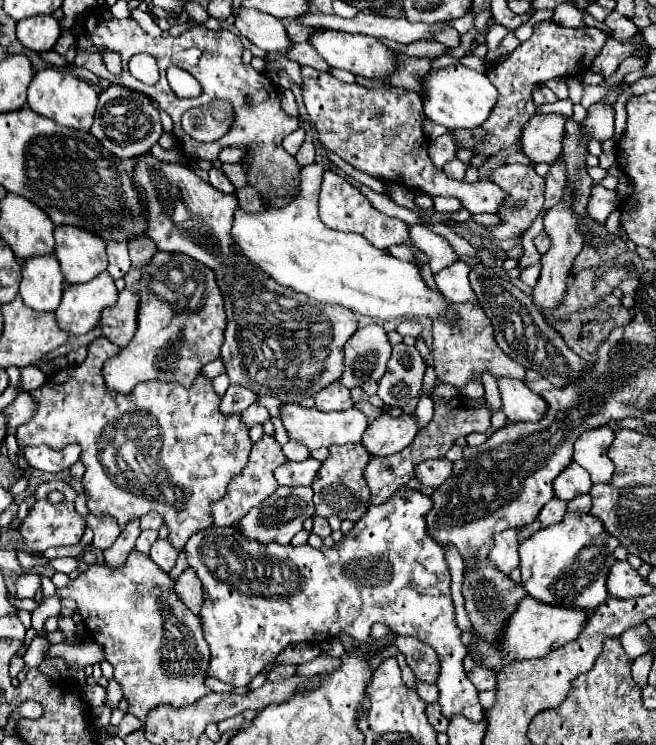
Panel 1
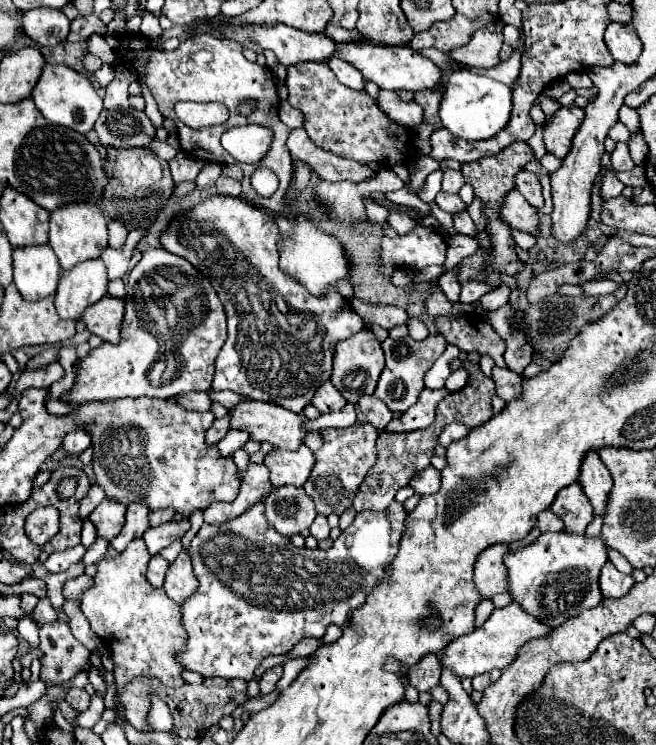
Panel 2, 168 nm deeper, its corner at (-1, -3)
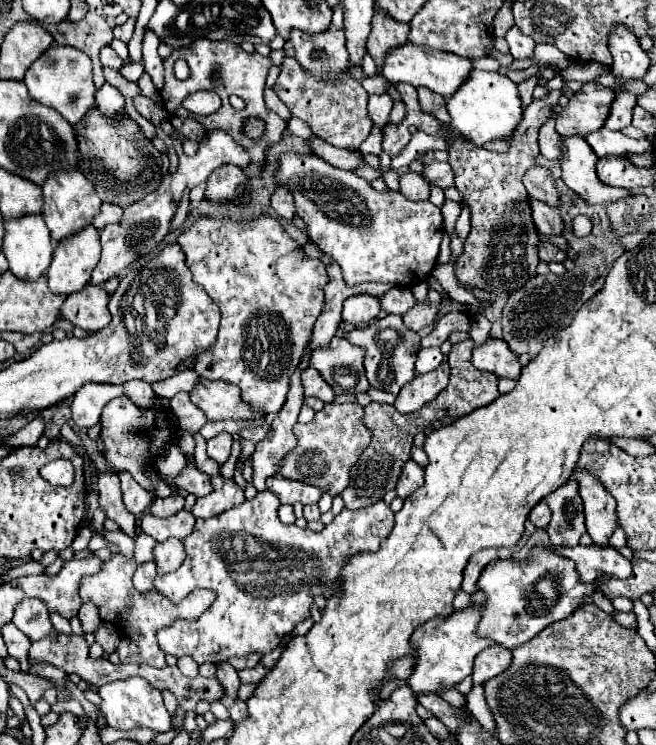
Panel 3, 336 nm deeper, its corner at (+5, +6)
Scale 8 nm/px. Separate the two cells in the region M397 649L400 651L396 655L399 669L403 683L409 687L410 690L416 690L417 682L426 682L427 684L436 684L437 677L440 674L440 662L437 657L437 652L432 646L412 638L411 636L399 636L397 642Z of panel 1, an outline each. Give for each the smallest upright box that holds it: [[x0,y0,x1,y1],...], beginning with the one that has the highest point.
[[397,636,440,684],[396,653,418,690]]

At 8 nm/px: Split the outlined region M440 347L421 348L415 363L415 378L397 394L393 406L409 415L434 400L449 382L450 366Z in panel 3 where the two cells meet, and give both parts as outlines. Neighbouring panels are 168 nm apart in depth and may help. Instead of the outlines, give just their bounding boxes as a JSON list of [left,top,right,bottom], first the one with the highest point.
[[415,347,446,374],[393,359,450,415]]

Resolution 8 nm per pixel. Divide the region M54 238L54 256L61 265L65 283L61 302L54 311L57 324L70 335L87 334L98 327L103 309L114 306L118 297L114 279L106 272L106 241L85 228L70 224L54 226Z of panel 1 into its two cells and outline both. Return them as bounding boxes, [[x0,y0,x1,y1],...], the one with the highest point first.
[[54,224,108,285],[54,271,115,335]]

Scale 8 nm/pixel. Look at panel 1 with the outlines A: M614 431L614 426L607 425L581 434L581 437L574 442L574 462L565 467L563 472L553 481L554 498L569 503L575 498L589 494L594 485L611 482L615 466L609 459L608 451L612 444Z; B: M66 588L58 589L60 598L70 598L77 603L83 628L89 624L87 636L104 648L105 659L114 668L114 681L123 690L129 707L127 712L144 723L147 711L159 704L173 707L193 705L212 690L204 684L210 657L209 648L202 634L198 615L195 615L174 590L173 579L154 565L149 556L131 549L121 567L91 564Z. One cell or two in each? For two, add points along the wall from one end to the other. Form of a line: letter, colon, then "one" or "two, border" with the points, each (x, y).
A: two, border (574, 462), (578, 463), (587, 472), (587, 475), (594, 484)
B: one

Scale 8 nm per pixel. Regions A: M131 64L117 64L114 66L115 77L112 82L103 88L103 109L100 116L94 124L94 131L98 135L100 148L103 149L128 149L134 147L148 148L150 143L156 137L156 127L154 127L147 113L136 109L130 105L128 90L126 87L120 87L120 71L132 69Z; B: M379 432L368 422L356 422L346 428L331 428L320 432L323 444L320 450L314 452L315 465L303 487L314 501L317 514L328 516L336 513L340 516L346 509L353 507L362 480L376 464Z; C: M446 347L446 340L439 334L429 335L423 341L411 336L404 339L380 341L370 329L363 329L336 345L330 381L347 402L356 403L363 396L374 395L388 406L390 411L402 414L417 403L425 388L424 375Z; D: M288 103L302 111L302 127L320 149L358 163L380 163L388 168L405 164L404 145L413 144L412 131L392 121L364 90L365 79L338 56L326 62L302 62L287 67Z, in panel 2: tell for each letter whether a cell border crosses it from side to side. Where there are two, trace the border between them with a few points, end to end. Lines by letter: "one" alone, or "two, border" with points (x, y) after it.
A: one
B: one
C: two, border (381, 341), (384, 366), (377, 379), (373, 394)
D: two, border (326, 62), (333, 74), (344, 84), (363, 90)

